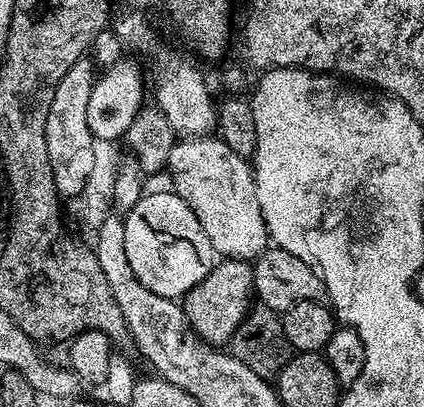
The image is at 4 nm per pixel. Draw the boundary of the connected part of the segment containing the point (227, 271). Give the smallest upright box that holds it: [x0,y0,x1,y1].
[181,258,255,345]

